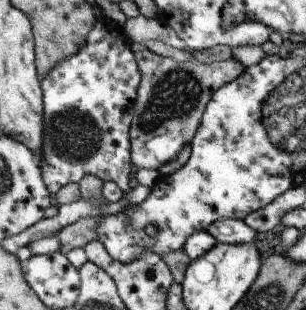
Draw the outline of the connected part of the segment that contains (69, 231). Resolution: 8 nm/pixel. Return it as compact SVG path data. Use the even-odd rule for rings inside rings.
M88 217L88 219L78 219L75 223L66 225L58 234L60 241L60 252L62 254L72 251L72 249L84 248L90 241L98 240L96 235L96 225L100 223L100 217Z

